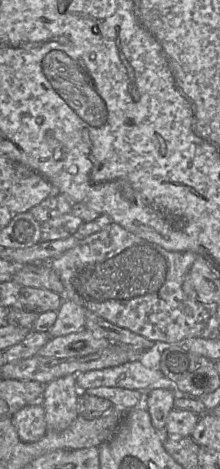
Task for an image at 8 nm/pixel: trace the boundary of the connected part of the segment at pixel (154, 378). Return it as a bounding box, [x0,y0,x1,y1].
[75,361,191,398]

